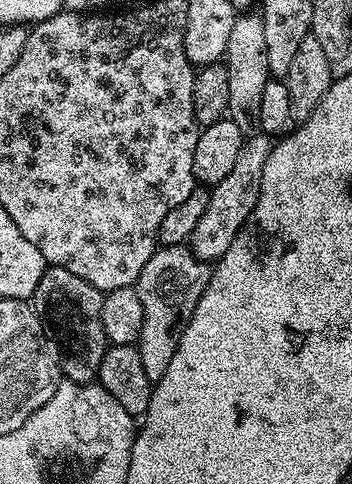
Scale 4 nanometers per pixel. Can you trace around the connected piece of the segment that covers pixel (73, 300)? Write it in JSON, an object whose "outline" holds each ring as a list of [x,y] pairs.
{"outline":[[[51,266],[45,267],[42,278],[30,297],[32,307],[36,309],[36,313],[40,316],[40,320],[60,353],[60,370],[65,381],[74,384],[90,384],[97,379],[100,363],[110,346],[106,338],[106,330],[102,330],[103,301],[104,293],[90,286],[90,282],[78,278],[78,274],[70,274],[70,270]]]}

